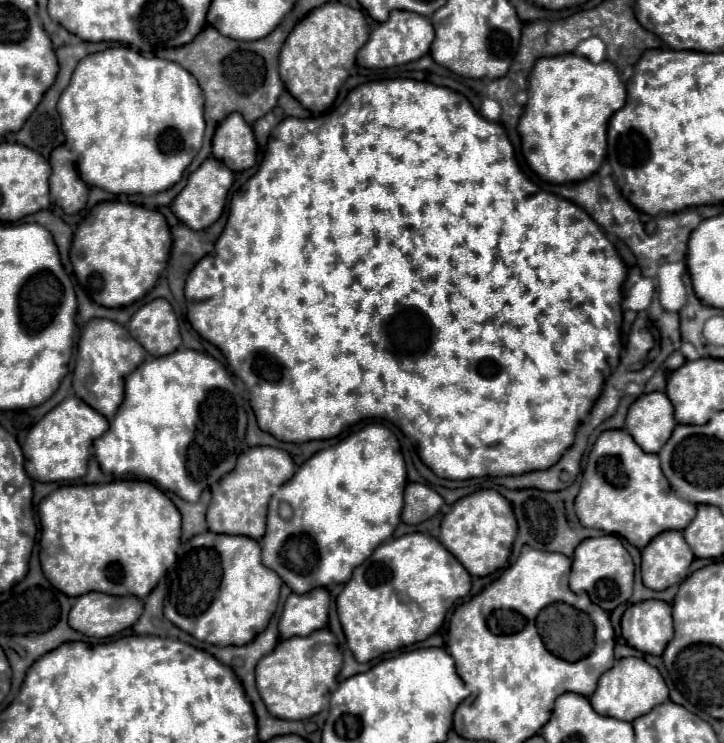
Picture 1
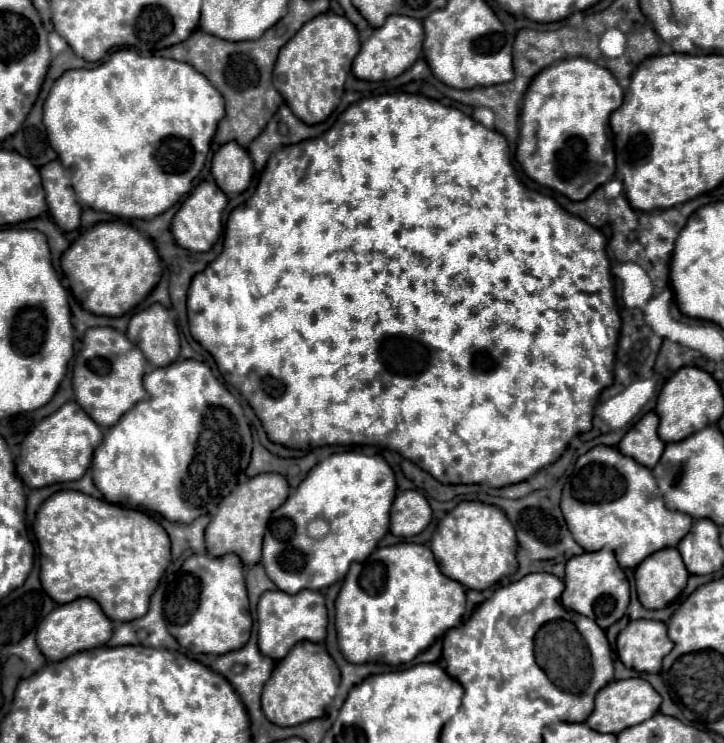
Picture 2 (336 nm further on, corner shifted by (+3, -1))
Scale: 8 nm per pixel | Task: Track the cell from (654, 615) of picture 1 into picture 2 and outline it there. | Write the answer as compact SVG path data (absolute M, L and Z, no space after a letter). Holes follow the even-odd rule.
M631 621L617 637L617 655L625 667L639 673L659 673L663 657L673 649L661 621Z

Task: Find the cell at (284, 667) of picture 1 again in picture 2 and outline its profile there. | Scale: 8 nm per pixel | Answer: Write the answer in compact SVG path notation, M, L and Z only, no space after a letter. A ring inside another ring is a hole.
M301 641L297 643L285 659L281 659L263 687L261 705L269 721L279 727L293 727L317 717L323 717L325 707L333 701L339 687L339 669L323 643Z

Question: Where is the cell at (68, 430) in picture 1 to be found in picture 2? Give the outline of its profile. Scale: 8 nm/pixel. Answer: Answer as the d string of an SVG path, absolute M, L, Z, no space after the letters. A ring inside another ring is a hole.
M69 401L49 417L45 417L20 446L17 459L17 473L23 483L31 489L47 487L53 483L77 481L89 469L93 457L93 449L101 443L99 425L75 403Z

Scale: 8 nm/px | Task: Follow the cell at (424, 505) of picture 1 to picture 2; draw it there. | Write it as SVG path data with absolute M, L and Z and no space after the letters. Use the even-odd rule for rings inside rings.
M417 491L397 493L391 509L389 531L395 537L419 535L431 521L431 507L427 499Z

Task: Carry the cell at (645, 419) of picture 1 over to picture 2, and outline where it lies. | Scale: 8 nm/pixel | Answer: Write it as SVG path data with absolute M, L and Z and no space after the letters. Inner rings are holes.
M653 411L645 413L625 433L625 437L619 443L619 451L625 453L627 457L633 457L639 465L653 469L659 463L661 453L665 449L665 443L657 435L657 425L659 425L659 417Z

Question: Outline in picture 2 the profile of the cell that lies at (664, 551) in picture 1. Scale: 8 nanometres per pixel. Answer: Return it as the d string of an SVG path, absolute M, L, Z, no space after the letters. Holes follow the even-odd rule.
M675 547L649 555L635 569L637 597L645 609L663 609L685 589L689 571Z

